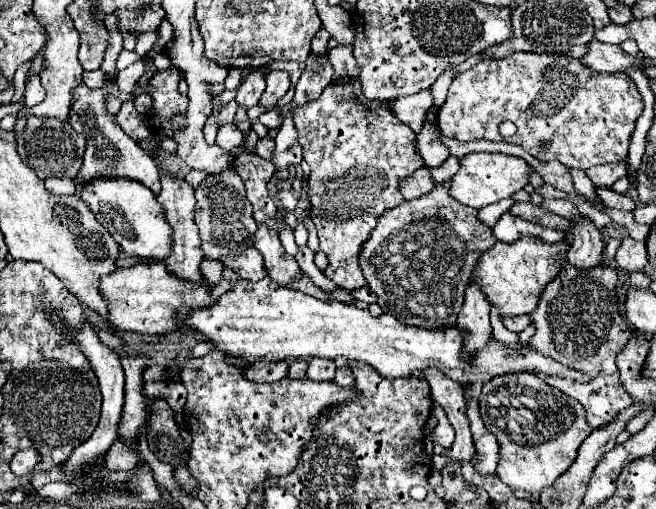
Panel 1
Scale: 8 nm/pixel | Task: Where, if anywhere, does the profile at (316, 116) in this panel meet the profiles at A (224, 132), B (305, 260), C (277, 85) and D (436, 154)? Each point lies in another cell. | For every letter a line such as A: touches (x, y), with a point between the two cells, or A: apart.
A: apart
B: touches (330, 279)
C: apart
D: touches (418, 152)

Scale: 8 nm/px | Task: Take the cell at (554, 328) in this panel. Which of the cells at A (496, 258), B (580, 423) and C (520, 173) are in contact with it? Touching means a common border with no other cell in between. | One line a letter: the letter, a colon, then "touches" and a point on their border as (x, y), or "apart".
A: touches (547, 285)
B: touches (573, 398)
C: apart

